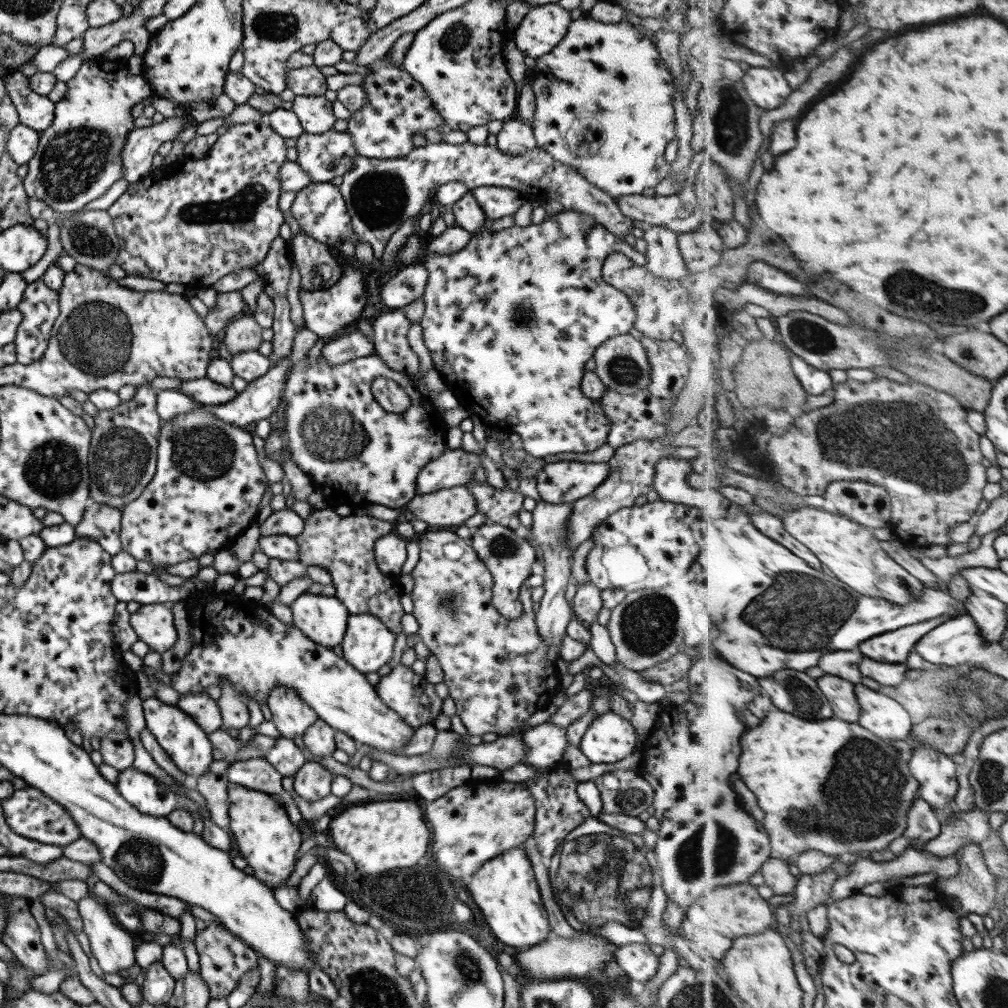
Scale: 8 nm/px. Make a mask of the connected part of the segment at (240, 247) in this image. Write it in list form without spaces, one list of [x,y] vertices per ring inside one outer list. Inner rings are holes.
[[[265,121],[229,125],[225,132],[217,137],[205,154],[205,158],[195,160],[195,162],[191,158],[175,158],[173,164],[161,165],[157,172],[153,170],[153,174],[146,174],[139,182],[128,184],[127,189],[105,210],[106,214],[111,217],[111,224],[119,243],[119,252],[117,252],[114,264],[125,271],[125,276],[141,276],[141,278],[161,281],[165,285],[176,282],[185,286],[187,283],[192,283],[200,288],[210,287],[219,278],[235,273],[239,269],[251,269],[254,265],[260,265],[270,242],[277,238],[279,226],[283,222],[283,216],[277,205],[277,199],[281,192],[279,169],[286,160],[287,147],[283,139],[279,134],[275,134]]]

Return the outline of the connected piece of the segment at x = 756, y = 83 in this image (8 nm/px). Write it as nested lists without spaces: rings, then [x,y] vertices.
[[[749,67],[738,75],[758,106],[772,111],[782,107],[792,93],[790,83],[785,80],[783,73],[781,68]]]

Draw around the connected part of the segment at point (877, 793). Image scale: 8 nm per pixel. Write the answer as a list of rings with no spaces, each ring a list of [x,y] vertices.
[[[781,709],[773,710],[767,712],[757,728],[743,734],[741,746],[743,754],[739,758],[739,774],[757,794],[757,803],[765,812],[763,824],[770,834],[773,858],[787,860],[809,850],[845,857],[852,852],[885,850],[893,840],[904,836],[910,809],[915,799],[921,796],[921,784],[910,772],[909,761],[901,758],[895,746],[877,738],[863,725],[849,724],[839,718],[809,722]]]

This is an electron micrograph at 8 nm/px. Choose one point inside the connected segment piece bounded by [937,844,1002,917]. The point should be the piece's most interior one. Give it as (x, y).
(977, 889)

